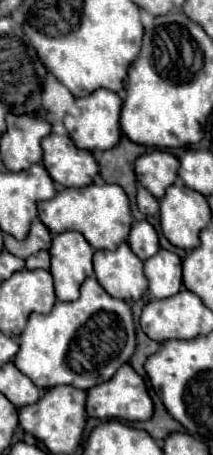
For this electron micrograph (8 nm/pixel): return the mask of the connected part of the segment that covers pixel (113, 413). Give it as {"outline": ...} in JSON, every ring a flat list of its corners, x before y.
{"outline":[[123,364,115,376,107,382,101,382,99,386,93,386,87,390,87,404,85,404,89,418,101,418,101,420,127,420,127,422,143,422,149,420,153,414,153,402,149,398,147,386,143,378,129,366]]}

